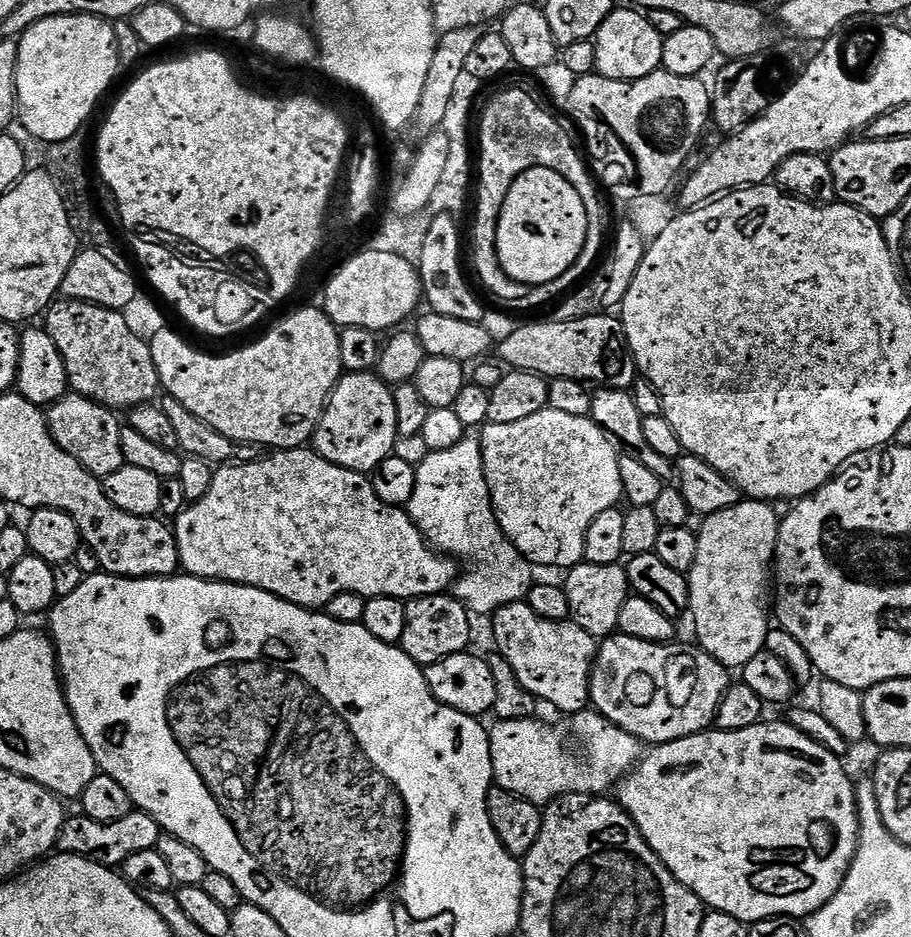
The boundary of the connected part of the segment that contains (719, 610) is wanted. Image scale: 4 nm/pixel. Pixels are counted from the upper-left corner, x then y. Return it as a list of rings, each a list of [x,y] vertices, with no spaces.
[[[740,500],[737,504],[728,504],[725,508],[720,508],[717,512],[712,512],[704,520],[704,525],[695,533],[695,552],[692,558],[692,564],[686,569],[686,604],[692,607],[692,620],[696,623],[696,636],[699,647],[707,652],[713,658],[724,656],[727,652],[743,649],[749,643],[747,631],[762,622],[760,616],[760,599],[764,596],[764,579],[769,579],[770,565],[774,560],[774,551],[776,545],[776,529],[778,527],[778,512],[771,508],[764,500]]]

